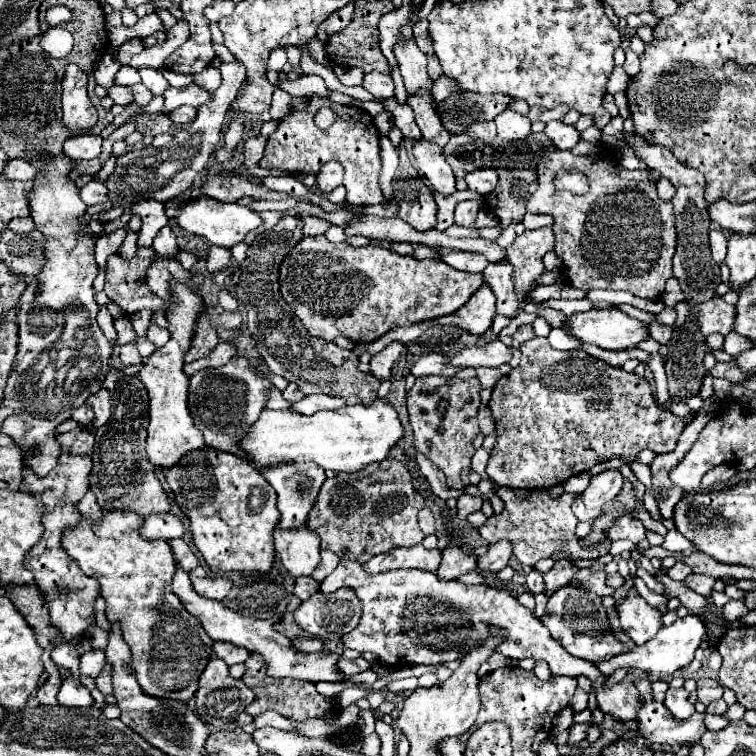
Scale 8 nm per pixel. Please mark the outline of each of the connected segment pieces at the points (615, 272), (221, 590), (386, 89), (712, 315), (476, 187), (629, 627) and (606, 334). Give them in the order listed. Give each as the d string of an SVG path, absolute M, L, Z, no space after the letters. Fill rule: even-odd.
M555 150L539 162L537 182L539 188L527 200L527 212L553 216L555 254L563 262L561 272L567 276L567 282L573 284L573 288L625 290L641 298L657 298L663 294L665 282L671 278L671 258L677 246L677 232L673 206L657 198L655 186L647 186L647 182L623 182L623 178L615 178L615 174L611 174L611 162L605 156L575 156L567 150ZM571 168L581 170L589 178L591 190L585 196L560 192L554 186L555 174Z
M191 574L191 582L197 594L211 598L211 600L225 600L225 596L231 590L231 580L229 578L197 578Z
M369 72L363 78L363 88L371 92L375 98L391 98L393 96L393 78L381 72Z
M714 297L705 303L695 306L691 320L697 322L703 336L721 332L723 336L731 332L735 322L735 306L729 306L722 297Z
M475 170L465 176L469 190L477 194L489 194L497 186L497 172L495 170Z
M631 588L623 602L617 606L617 614L621 628L633 638L635 644L647 642L647 638L653 638L659 628L663 628L661 614L653 606L649 606L635 588Z
M589 310L569 318L569 330L583 342L605 350L631 350L649 338L649 328L629 314L611 310Z

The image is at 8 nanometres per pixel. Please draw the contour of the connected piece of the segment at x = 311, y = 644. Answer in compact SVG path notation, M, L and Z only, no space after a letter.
M299 636L299 638L293 638L293 648L303 652L303 654L311 654L311 652L319 652L323 650L325 642L321 640L315 640L315 638L305 638L305 636Z

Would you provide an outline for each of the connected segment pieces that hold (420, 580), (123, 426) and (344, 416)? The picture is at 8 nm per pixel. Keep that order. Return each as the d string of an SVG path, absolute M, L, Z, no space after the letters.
M341 560L339 566L321 582L319 592L331 594L339 584L353 586L359 590L363 602L363 616L355 630L345 634L341 640L347 648L363 652L373 652L385 666L409 666L409 664L443 664L463 658L471 648L481 646L489 638L489 626L503 630L501 644L497 652L505 658L523 660L543 658L553 676L587 676L595 688L597 706L605 714L619 716L623 720L635 720L635 710L639 710L639 692L631 682L617 682L607 686L607 676L583 658L571 656L563 646L551 636L551 632L541 624L533 612L517 602L507 590L491 588L485 584L465 586L457 580L445 582L435 574L425 570L389 570L379 574L369 574L361 562Z
M111 368L103 384L111 394L111 418L95 432L91 492L103 510L135 510L141 516L169 512L169 498L157 480L145 454L149 396L139 376L127 376L123 368Z
M375 400L369 408L361 404L339 410L321 410L311 416L295 410L263 410L253 426L239 438L239 446L257 468L271 468L291 462L315 462L323 470L355 472L371 462L387 458L391 446L403 436L397 412L385 400Z

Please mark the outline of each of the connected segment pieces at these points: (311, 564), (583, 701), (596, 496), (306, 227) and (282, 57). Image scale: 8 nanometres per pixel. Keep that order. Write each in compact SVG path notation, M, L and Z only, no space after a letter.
M277 524L275 530L273 530L273 546L275 546L275 556L279 556L281 564L295 578L297 576L309 576L321 562L321 558L319 558L319 536L309 526L281 528Z
M577 688L577 692L575 692L575 696L571 698L569 706L571 706L573 712L581 712L581 710L585 710L585 708L587 708L587 694L585 694L581 688Z
M607 470L603 474L597 474L583 492L583 502L587 508L601 508L607 500L619 494L621 486L623 486L623 476L619 470Z
M301 212L297 214L299 220L303 220L303 234L305 236L317 236L317 234L325 234L327 228L331 226L327 220L319 218L319 216L313 216L313 214L307 214L307 212Z
M275 48L275 50L271 52L269 60L267 60L267 70L279 72L279 70L283 70L285 64L287 64L287 54L285 54L285 50L283 50L283 48Z

